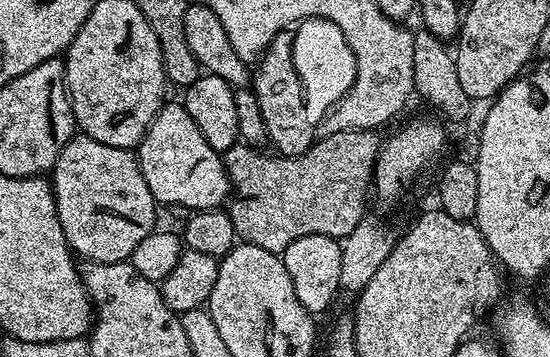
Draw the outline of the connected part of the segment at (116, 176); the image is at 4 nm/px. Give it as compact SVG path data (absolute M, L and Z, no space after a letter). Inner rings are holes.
M74 135L63 147L63 151L59 151L59 159L55 159L51 170L51 184L63 235L78 258L95 263L129 261L135 247L139 247L139 243L143 243L143 239L154 232L156 225L153 224L157 221L159 203L151 195L147 179L143 179L136 152L107 147L107 143L99 143L84 135Z

